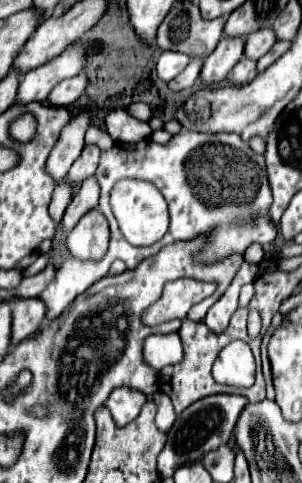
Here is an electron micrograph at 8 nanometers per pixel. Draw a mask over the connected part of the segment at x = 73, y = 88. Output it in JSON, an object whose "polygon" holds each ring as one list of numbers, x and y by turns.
{"polygon":[[85,74,67,78,53,88,53,92,49,94,49,102,55,106,71,106,75,100,79,100,85,94,87,84,89,84,89,80]]}

